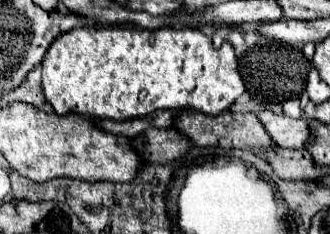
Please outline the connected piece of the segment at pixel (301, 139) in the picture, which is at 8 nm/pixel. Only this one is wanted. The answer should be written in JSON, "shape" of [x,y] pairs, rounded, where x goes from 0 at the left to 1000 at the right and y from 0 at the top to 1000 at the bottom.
{"shape":[[[788,474],[782,509],[842,628],[927,637],[927,594],[939,594],[939,543],[927,509],[885,509],[873,491],[836,491],[824,474]]]}

